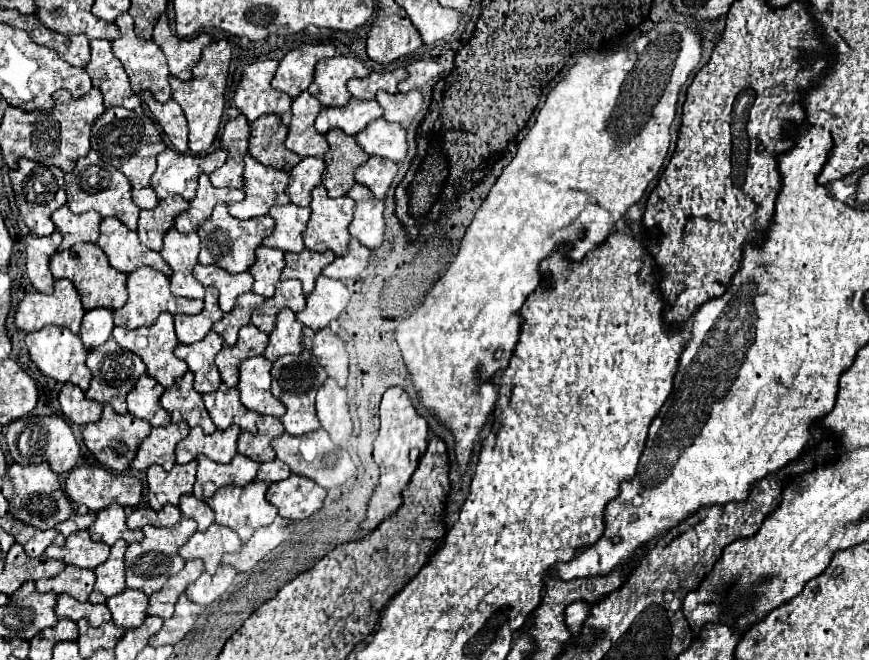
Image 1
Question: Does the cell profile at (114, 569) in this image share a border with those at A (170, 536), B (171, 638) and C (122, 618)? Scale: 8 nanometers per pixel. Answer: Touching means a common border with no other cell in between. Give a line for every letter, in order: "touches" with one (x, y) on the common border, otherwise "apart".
A: touches (124, 566)
B: apart
C: touches (115, 594)

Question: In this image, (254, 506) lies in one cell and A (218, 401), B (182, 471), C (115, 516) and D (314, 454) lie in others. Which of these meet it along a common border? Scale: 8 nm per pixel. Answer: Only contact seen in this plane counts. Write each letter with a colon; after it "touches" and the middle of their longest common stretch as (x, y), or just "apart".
A: apart
B: apart
C: apart
D: apart

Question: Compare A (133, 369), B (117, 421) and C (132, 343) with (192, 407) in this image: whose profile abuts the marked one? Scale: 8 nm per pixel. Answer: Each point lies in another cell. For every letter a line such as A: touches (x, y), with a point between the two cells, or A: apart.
A: apart
B: apart
C: touches (177, 379)

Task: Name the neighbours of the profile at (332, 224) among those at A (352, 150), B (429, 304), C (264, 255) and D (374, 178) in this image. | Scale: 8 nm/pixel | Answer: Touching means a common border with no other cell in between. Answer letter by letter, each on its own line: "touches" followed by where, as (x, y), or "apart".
A: touches (328, 192)
B: apart
C: apart
D: apart

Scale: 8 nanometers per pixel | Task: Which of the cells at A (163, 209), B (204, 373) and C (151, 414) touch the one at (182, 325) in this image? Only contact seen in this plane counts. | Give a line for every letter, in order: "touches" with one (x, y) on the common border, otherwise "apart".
A: apart
B: touches (196, 340)
C: apart

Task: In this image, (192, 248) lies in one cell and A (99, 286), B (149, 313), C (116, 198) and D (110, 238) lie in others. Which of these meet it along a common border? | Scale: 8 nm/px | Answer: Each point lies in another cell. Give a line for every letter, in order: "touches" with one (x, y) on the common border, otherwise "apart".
A: apart
B: touches (180, 296)
C: apart
D: touches (166, 263)

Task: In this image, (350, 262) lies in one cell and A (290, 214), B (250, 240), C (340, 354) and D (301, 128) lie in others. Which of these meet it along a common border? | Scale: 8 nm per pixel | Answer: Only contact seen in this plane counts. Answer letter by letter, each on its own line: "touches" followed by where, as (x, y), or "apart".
A: apart
B: apart
C: apart
D: apart

